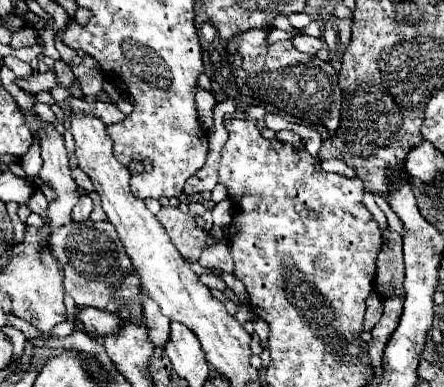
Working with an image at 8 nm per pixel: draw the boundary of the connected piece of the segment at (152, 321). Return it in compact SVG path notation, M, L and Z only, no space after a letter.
M144 302L144 316L146 316L146 326L148 326L148 338L156 348L164 348L170 336L170 322L164 318L156 302Z

